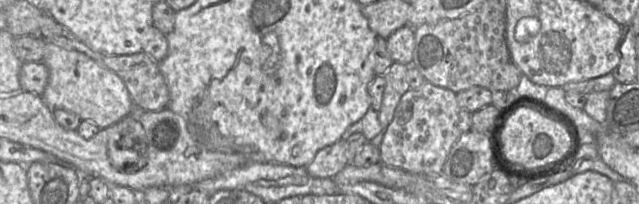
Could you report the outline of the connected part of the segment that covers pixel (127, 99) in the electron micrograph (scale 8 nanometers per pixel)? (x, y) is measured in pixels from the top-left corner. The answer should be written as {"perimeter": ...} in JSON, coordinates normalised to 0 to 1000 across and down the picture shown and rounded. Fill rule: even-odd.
{"perimeter":[[[72,206],[66,304],[77,338],[77,382],[63,475],[80,539],[108,544],[156,632],[186,598],[207,544],[210,505],[191,387],[136,270]]]}

